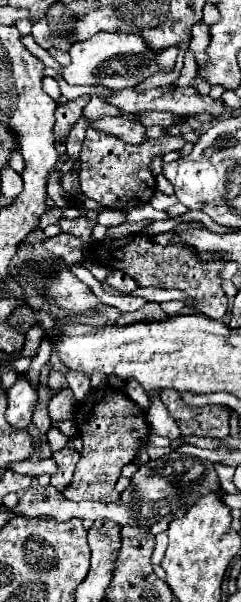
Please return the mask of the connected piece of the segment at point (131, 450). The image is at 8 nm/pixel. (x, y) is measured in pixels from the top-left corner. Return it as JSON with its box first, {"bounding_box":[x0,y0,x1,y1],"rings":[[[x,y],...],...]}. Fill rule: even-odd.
{"bounding_box":[63,386,152,502],"rings":[[[105,386],[101,390],[91,390],[87,400],[83,404],[77,404],[75,410],[75,424],[77,432],[83,440],[83,452],[81,460],[77,462],[75,474],[71,484],[63,490],[63,496],[67,500],[95,500],[95,502],[119,502],[121,492],[115,490],[115,484],[121,476],[121,468],[125,464],[131,464],[139,450],[147,444],[152,429],[143,412],[131,398],[125,398],[119,390]]]}

